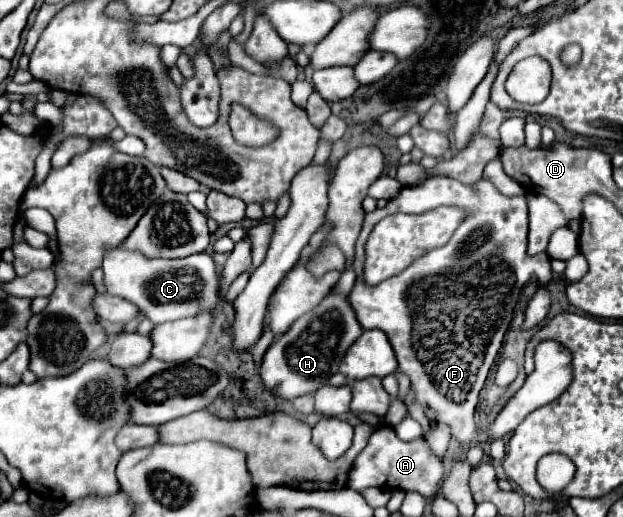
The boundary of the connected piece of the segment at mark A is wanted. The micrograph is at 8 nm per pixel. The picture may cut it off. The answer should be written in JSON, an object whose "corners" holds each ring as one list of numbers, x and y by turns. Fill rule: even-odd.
{"corners":[[388,426,378,428,372,436,368,446,358,454,354,460,354,470,350,470,350,488,404,488,404,490,418,490,420,494,432,498,438,494,440,484,444,478,442,460,438,460,424,440,404,442,396,436,396,432]]}

